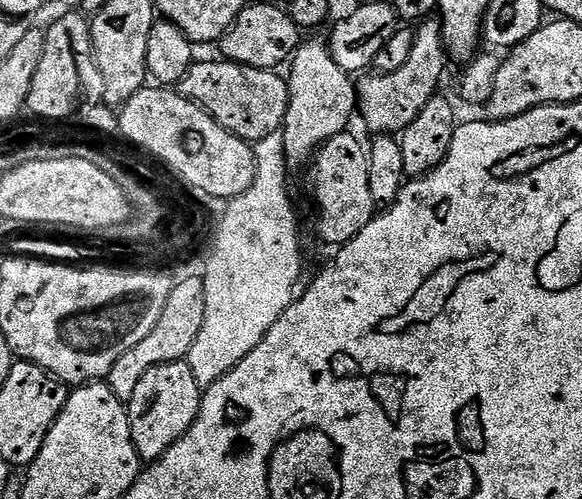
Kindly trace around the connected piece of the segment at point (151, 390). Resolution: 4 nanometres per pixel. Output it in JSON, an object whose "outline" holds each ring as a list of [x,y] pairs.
{"outline":[[[175,360],[169,364],[159,364],[154,366],[154,370],[146,370],[146,375],[142,377],[142,382],[138,382],[138,390],[134,390],[134,398],[127,401],[126,407],[130,418],[130,434],[134,438],[136,453],[141,461],[151,462],[160,460],[174,442],[178,442],[194,426],[194,422],[200,413],[200,398],[202,389],[200,383],[194,378],[194,370],[184,360]]]}

